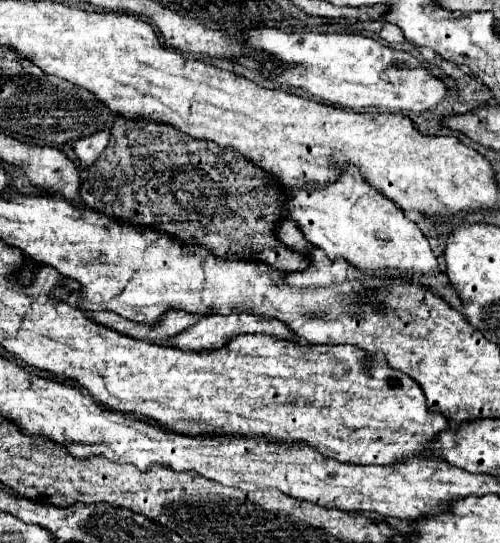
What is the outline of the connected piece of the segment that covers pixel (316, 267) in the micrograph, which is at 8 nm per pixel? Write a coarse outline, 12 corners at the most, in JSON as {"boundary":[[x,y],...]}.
{"boundary":[[323,250],[303,272],[287,272],[291,288],[347,282],[345,260],[329,260]]}

